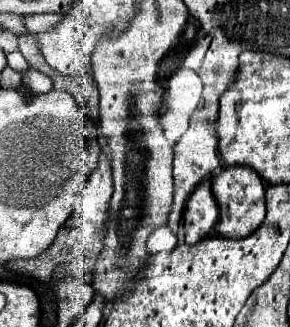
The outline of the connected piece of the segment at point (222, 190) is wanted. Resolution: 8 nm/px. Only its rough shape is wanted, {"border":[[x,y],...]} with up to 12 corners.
{"border":[[246,166],[212,178],[214,230],[246,238],[264,220],[264,184]]}

